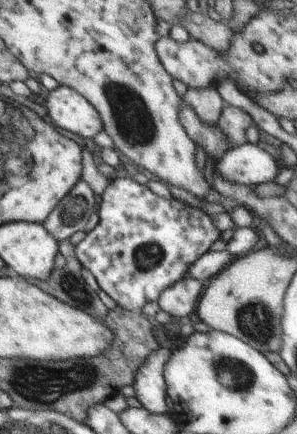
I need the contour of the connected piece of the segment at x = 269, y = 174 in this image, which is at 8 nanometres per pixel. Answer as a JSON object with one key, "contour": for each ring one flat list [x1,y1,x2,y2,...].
{"contour":[[247,142,246,145,228,149,218,158,214,171,228,181,255,187,273,182,281,167,281,163,260,149,258,144]]}

